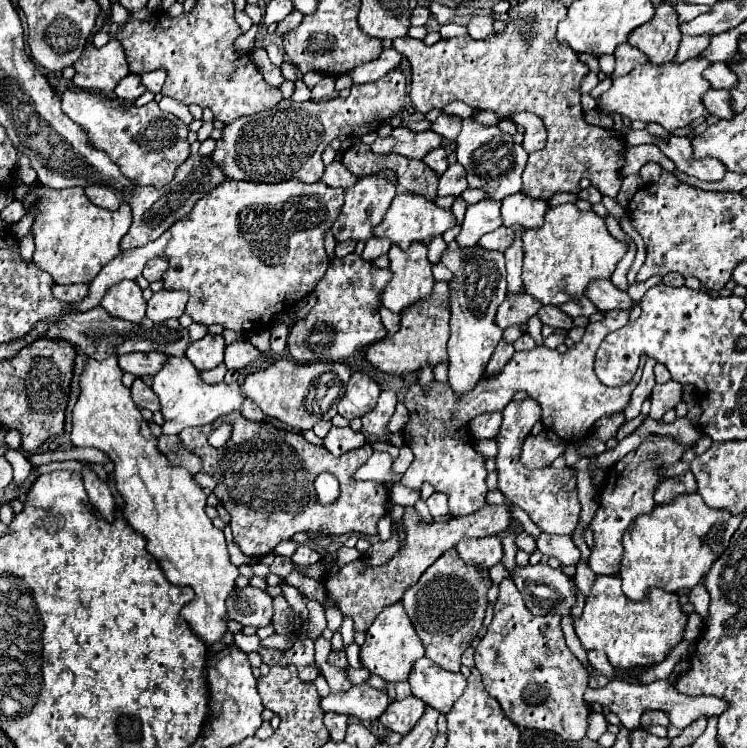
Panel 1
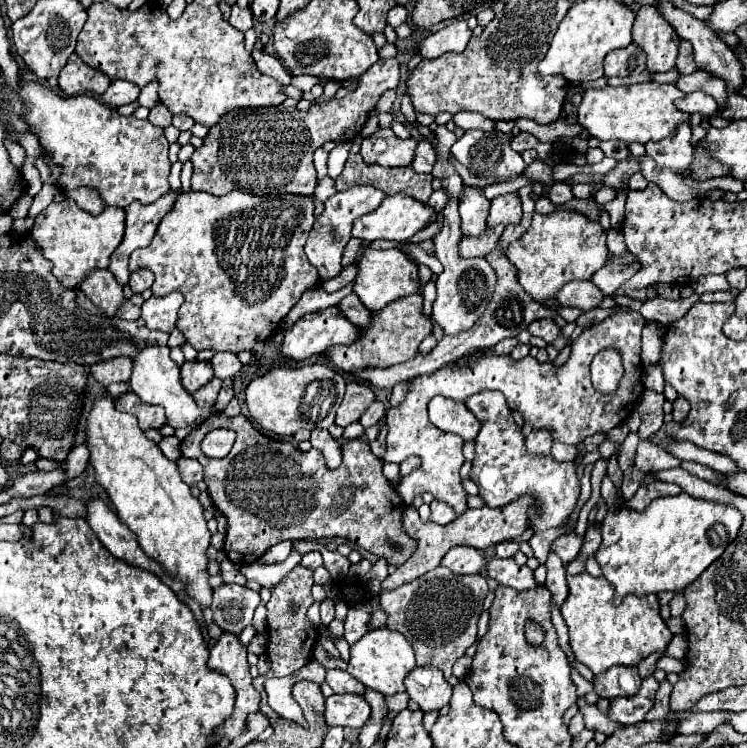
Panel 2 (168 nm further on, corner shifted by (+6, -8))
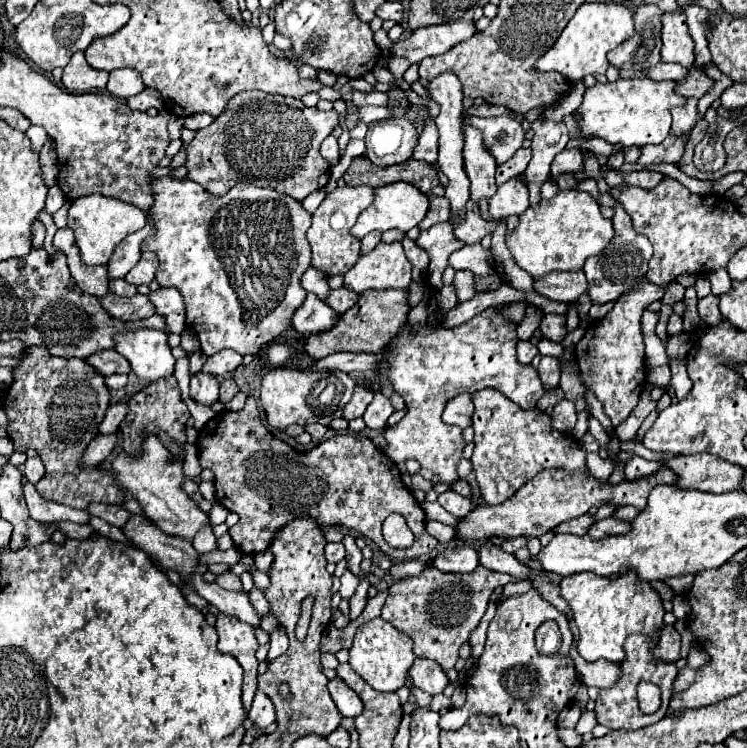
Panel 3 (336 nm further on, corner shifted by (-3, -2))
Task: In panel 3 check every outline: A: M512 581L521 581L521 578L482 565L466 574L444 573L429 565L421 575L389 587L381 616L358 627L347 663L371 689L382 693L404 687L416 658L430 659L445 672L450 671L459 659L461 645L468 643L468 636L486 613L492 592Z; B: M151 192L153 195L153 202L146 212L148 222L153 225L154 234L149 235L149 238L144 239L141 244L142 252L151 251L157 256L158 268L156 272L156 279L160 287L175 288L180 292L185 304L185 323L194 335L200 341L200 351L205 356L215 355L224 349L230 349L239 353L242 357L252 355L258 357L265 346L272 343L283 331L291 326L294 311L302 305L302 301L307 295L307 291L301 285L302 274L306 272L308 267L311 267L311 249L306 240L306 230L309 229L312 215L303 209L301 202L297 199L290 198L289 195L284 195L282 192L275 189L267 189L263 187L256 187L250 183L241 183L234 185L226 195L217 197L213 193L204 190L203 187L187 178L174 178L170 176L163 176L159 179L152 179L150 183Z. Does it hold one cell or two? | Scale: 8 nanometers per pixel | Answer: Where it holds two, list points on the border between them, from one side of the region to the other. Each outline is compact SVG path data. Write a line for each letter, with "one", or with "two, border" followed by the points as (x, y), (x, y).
A: two, border (381, 615), (386, 621), (410, 638), (412, 652), (417, 657)
B: one

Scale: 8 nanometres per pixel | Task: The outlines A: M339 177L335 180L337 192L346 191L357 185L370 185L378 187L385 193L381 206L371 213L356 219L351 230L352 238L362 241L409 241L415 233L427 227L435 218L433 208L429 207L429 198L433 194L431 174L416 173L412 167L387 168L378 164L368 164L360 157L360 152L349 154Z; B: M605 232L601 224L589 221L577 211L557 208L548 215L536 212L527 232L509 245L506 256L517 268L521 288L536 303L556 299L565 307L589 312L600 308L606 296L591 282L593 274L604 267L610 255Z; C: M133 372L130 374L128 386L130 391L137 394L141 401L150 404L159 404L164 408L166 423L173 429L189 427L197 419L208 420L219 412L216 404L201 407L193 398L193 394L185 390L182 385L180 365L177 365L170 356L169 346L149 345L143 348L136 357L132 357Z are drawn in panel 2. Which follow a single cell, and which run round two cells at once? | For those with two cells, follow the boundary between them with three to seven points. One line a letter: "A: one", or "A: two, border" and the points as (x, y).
A: two, border (385, 196), (402, 193), (427, 204)
B: two, border (590, 280), (571, 280), (567, 282), (556, 293), (556, 298)
C: one

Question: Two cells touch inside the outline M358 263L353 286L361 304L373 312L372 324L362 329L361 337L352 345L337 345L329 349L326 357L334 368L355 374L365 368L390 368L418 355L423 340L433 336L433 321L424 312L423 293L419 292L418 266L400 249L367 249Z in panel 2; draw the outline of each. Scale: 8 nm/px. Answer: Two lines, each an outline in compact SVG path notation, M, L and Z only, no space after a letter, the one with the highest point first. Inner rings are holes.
M367 249L358 263L358 272L353 286L353 294L357 294L361 304L372 312L384 309L390 302L419 292L418 266L408 254L400 249L374 250Z
M423 293L401 297L386 305L384 309L373 312L372 324L362 329L361 337L352 345L337 345L329 349L326 357L334 368L355 374L365 368L390 368L404 361L410 361L418 355L423 340L433 336L433 321L430 314L424 312Z

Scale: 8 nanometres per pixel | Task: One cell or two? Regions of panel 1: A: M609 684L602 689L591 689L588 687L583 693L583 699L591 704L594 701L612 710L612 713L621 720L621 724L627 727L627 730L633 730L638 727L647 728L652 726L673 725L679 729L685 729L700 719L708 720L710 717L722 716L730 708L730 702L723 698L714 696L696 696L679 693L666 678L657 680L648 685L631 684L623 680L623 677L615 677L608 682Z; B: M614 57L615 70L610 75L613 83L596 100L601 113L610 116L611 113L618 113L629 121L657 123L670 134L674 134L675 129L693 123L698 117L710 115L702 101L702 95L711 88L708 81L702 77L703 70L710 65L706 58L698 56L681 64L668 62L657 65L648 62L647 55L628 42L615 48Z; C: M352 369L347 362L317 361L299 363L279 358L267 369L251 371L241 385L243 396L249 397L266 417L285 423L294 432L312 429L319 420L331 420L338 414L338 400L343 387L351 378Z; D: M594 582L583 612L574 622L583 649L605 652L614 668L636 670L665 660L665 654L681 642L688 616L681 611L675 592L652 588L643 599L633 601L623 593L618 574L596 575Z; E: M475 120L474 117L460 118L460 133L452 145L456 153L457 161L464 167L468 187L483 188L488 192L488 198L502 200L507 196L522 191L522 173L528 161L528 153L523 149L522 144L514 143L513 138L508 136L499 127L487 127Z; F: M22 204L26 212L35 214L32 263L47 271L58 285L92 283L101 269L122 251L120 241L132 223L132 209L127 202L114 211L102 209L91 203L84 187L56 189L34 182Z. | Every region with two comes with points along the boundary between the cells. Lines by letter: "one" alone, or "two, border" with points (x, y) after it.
A: two, border (670, 724), (668, 715), (663, 710), (649, 708), (640, 716), (640, 726)
B: two, border (647, 62), (637, 64), (629, 72), (612, 78)
C: one
D: one
E: one
F: one

